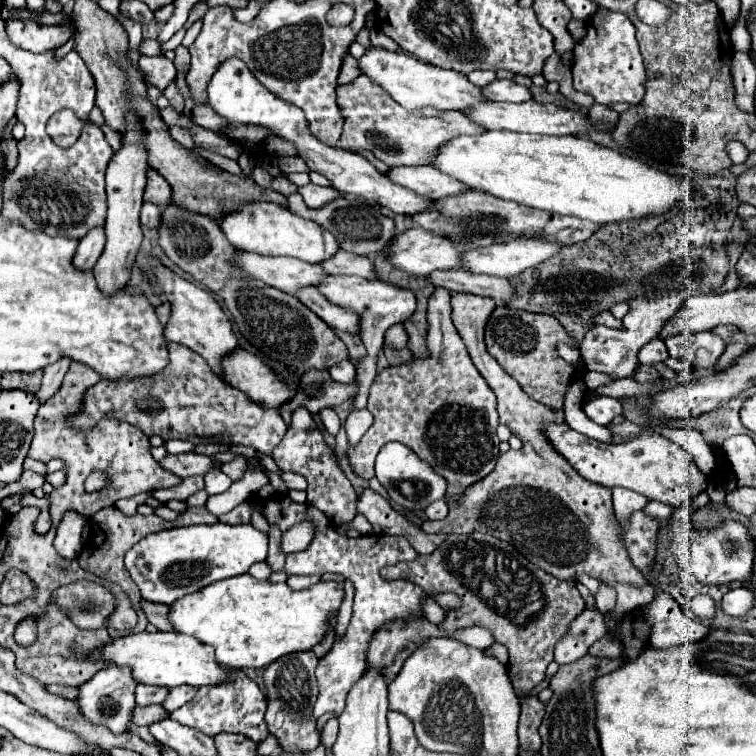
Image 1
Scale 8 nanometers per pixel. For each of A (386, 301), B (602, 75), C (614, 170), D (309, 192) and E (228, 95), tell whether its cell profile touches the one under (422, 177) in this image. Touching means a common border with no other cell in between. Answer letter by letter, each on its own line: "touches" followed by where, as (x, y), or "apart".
A: apart
B: apart
C: touches (449, 175)
D: apart
E: touches (408, 188)

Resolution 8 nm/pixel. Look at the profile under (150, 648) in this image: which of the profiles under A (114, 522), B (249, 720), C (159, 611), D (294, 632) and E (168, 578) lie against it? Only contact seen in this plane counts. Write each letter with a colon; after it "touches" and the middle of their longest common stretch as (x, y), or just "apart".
A: touches (133, 633)
B: touches (216, 683)
C: touches (165, 631)
D: touches (203, 643)
E: apart

